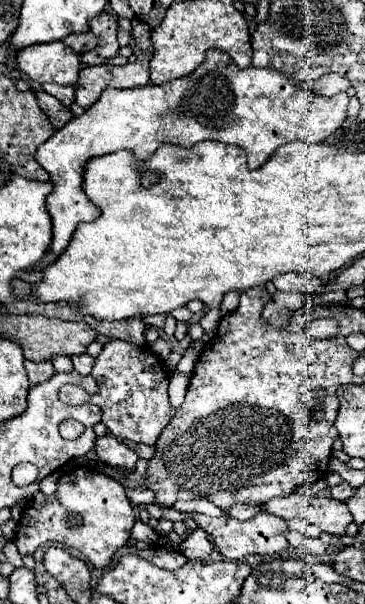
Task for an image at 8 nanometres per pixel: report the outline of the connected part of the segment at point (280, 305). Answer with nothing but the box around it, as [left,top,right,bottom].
[262,292,306,328]

